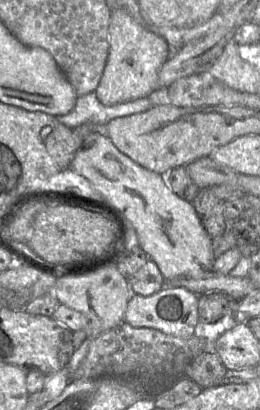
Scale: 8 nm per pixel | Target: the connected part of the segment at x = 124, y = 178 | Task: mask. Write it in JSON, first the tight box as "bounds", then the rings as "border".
{"bounds":[70,132,215,280],"border":[[[93,132],[84,138],[76,152],[70,169],[85,177],[122,218],[123,225],[131,226],[138,238],[140,248],[158,266],[165,280],[178,277],[203,278],[212,273],[215,257],[212,250],[213,239],[205,230],[193,204],[178,195],[168,186],[163,174],[149,171],[119,151],[105,133]]]}

